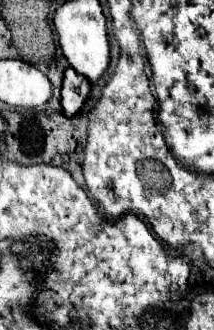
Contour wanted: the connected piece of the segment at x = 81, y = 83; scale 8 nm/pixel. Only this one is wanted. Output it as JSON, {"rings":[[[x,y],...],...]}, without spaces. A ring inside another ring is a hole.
{"rings":[[[72,67],[64,71],[64,81],[62,81],[62,93],[60,93],[60,105],[66,117],[74,117],[84,101],[88,99],[90,93],[90,81],[86,77],[80,77]]]}

